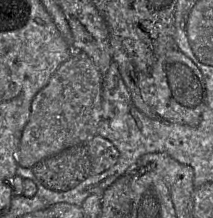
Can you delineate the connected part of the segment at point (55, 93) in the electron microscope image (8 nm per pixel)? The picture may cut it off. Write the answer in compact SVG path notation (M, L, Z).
M81 50L62 63L49 82L33 98L30 118L20 139L17 164L32 168L38 162L81 144L97 134L100 121L102 75Z

